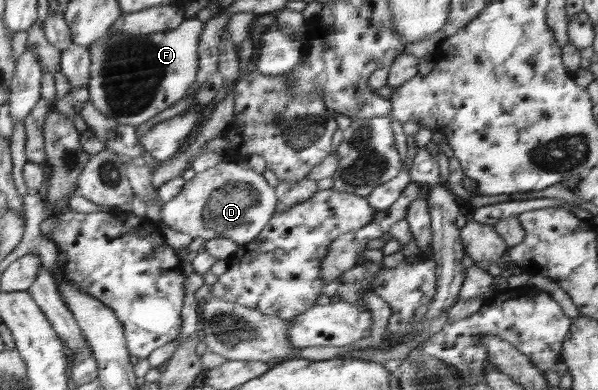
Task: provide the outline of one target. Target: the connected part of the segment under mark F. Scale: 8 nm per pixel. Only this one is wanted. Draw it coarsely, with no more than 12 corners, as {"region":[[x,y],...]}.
{"region":[[202,21],[90,45],[94,107],[137,128],[188,96]]}

